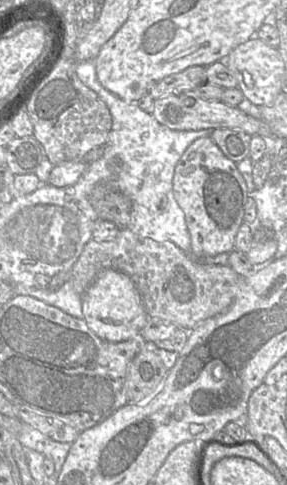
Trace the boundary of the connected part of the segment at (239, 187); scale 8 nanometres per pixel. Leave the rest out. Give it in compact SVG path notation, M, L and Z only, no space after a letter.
M210 137L196 139L181 156L174 171L173 193L185 215L191 238L190 255L199 259L205 256L212 257L222 253L230 253L234 250L236 234L243 223L249 191L236 163L228 159Z

